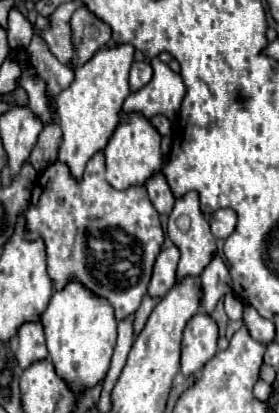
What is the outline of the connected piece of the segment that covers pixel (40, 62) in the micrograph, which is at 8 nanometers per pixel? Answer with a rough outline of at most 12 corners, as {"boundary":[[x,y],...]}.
{"boundary":[[34,35],[26,55],[56,99],[74,73],[62,65]]}

